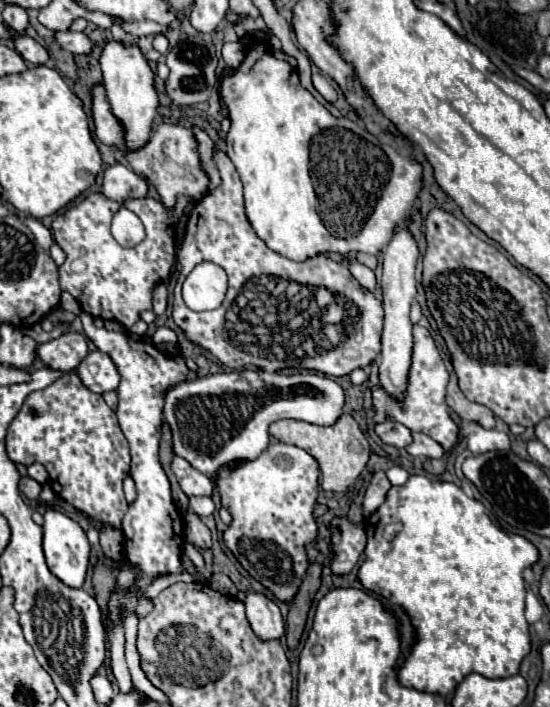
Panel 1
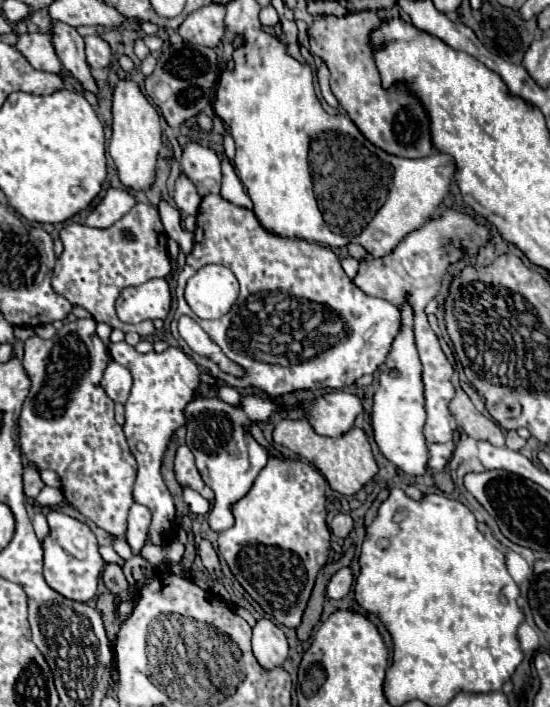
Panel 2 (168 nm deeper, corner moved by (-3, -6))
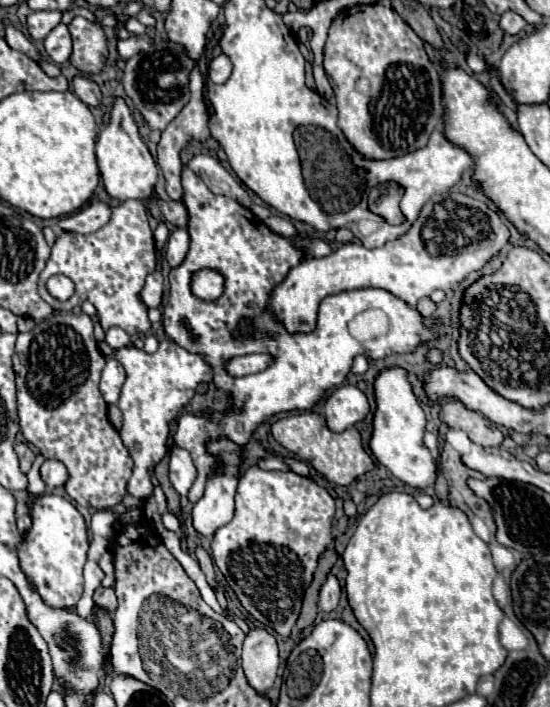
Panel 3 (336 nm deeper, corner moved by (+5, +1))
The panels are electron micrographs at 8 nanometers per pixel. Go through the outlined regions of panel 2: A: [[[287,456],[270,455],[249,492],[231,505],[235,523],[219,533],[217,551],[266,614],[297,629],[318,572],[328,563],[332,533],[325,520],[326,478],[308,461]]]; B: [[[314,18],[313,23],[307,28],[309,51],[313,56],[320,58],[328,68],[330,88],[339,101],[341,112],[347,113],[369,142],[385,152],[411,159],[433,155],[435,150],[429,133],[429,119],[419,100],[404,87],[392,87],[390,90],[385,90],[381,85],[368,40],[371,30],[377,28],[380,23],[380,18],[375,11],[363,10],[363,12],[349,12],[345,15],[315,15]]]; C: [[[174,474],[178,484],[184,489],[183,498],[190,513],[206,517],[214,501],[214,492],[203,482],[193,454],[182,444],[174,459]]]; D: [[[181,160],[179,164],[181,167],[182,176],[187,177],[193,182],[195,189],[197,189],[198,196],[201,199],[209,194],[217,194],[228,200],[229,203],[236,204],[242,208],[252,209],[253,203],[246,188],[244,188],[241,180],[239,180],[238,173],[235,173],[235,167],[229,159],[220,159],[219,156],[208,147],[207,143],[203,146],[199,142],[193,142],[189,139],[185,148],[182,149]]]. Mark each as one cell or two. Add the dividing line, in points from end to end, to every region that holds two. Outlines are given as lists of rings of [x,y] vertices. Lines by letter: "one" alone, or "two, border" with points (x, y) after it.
A: one
B: one
C: two, border (184, 489), (188, 486), (211, 503)
D: two, border (220, 159), (221, 177), (220, 194)

